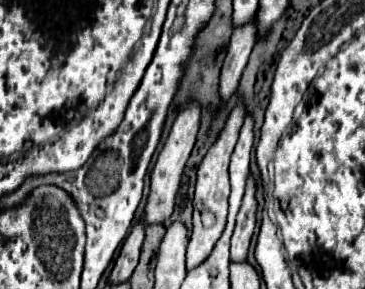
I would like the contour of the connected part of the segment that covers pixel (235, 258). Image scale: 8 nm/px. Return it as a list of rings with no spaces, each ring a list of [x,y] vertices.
[[[249,177],[243,205],[241,205],[241,211],[237,215],[237,225],[235,225],[235,231],[231,237],[231,261],[233,263],[243,263],[247,259],[249,243],[253,237],[253,229],[255,229],[255,209],[257,209],[255,181]]]

